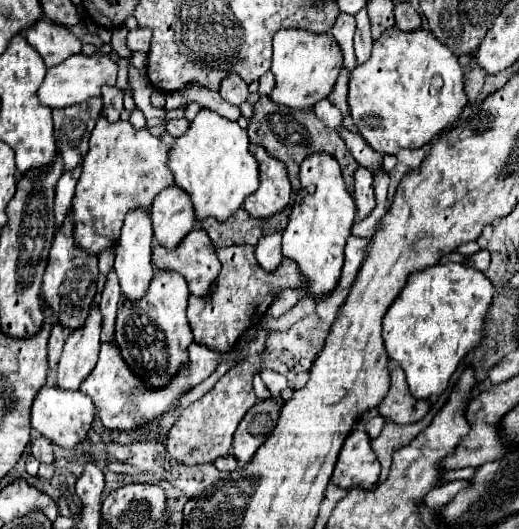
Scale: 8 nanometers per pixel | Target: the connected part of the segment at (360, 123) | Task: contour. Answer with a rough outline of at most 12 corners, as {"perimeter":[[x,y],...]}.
{"perimeter":[[392,26],[350,74],[348,104],[382,154],[420,148],[466,106],[430,30]]}

